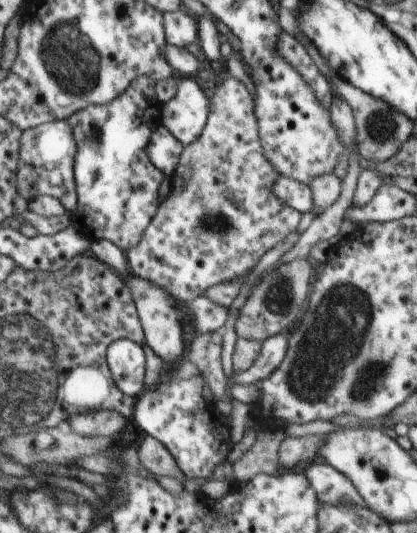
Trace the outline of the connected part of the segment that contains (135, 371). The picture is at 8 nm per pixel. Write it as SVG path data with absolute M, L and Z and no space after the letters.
M120 339L110 344L106 351L106 360L112 372L115 385L124 393L133 397L144 390L144 372L146 358L141 344Z

